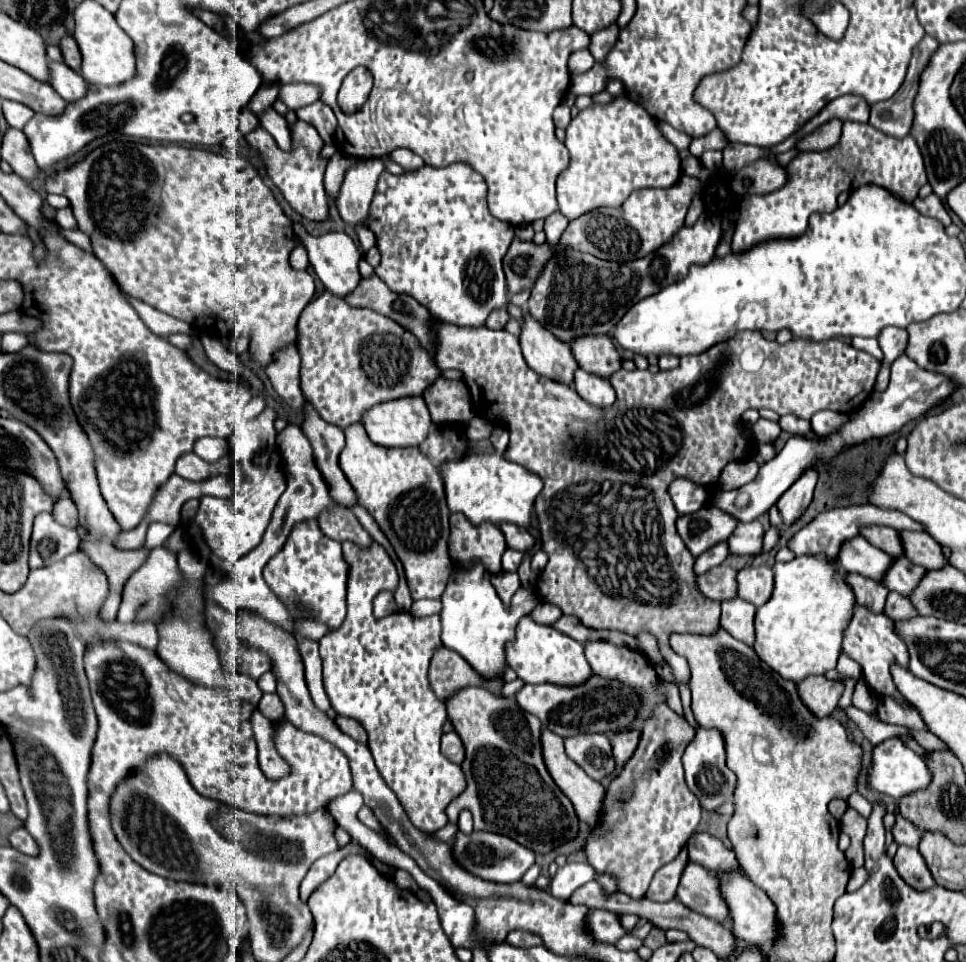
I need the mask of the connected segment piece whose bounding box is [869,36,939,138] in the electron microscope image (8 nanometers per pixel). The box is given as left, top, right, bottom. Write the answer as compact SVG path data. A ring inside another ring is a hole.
M925 36L919 42L919 46L915 46L903 86L889 100L871 104L871 116L869 116L871 126L875 126L881 132L895 136L895 138L903 138L909 134L911 122L913 122L913 98L917 94L919 74L921 74L925 62L929 62L931 52L937 46L939 46L939 42L935 42L935 38L931 38L931 36Z

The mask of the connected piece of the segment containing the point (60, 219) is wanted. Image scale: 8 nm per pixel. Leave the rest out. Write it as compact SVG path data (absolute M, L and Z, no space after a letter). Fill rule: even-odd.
M61 208L61 210L57 210L55 222L57 222L59 226L63 226L63 228L77 228L77 222L75 222L75 218L73 218L71 208Z

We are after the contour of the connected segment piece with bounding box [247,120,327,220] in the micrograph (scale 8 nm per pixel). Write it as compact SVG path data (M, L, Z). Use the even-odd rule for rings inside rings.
M297 120L293 124L293 152L283 152L273 136L265 130L265 128L255 128L251 134L247 134L247 142L257 148L267 164L267 174L271 176L271 180L275 182L275 186L281 188L285 200L291 204L291 208L295 208L303 218L309 220L325 220L327 218L327 196L325 196L325 188L323 188L323 174L325 174L325 166L327 160L321 158L321 148L323 148L323 140L319 136L319 132L315 130L315 126Z

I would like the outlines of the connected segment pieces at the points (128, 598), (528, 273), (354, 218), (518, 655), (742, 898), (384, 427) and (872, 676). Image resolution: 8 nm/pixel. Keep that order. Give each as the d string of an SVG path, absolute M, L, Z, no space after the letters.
M167 546L153 548L149 558L145 560L145 564L137 572L133 572L131 578L127 580L117 620L121 620L121 622L131 622L131 620L157 622L165 614L165 610L163 610L165 594L171 588L177 588L179 584L181 584L181 574L179 574L179 566L177 566L177 554L171 554L171 550L167 550Z
M517 236L513 238L507 254L505 254L505 278L509 294L517 294L523 288L531 288L537 276L543 270L543 256L549 258L549 248L535 246L533 242L523 242Z
M375 160L375 164L355 164L345 172L339 194L335 198L337 212L343 218L343 222L351 226L367 222L377 178L383 172L385 172L383 160Z
M531 616L521 618L517 626L517 640L507 644L507 662L525 684L549 682L557 686L581 686L593 676L591 666L583 654L583 644L553 630L551 626L533 622Z
M719 870L719 872L715 872L715 876L719 880L721 894L723 894L729 914L731 914L733 934L737 938L745 940L747 944L769 946L769 942L773 942L777 938L777 920L775 920L775 906L771 904L767 894L763 890L759 890L747 878L747 874L743 874L743 870L727 870L727 872Z
M421 396L397 398L395 402L381 402L379 406L371 406L371 410L367 410L367 414L363 414L361 424L367 430L369 440L377 442L377 446L385 446L385 448L419 446L427 438L429 430L433 428L433 420L429 418L429 410Z
M855 606L855 616L851 618L851 622L847 624L847 628L843 630L843 650L855 660L861 664L865 676L867 676L867 682L869 686L875 690L877 696L895 696L897 700L903 702L903 696L897 692L895 684L893 684L893 678L891 678L891 672L889 672L889 666L893 662L901 664L901 666L907 666L909 662L909 654L907 654L907 648L905 648L905 642L895 634L893 630L895 622L889 620L885 614L875 614L871 610L867 610L865 606Z

